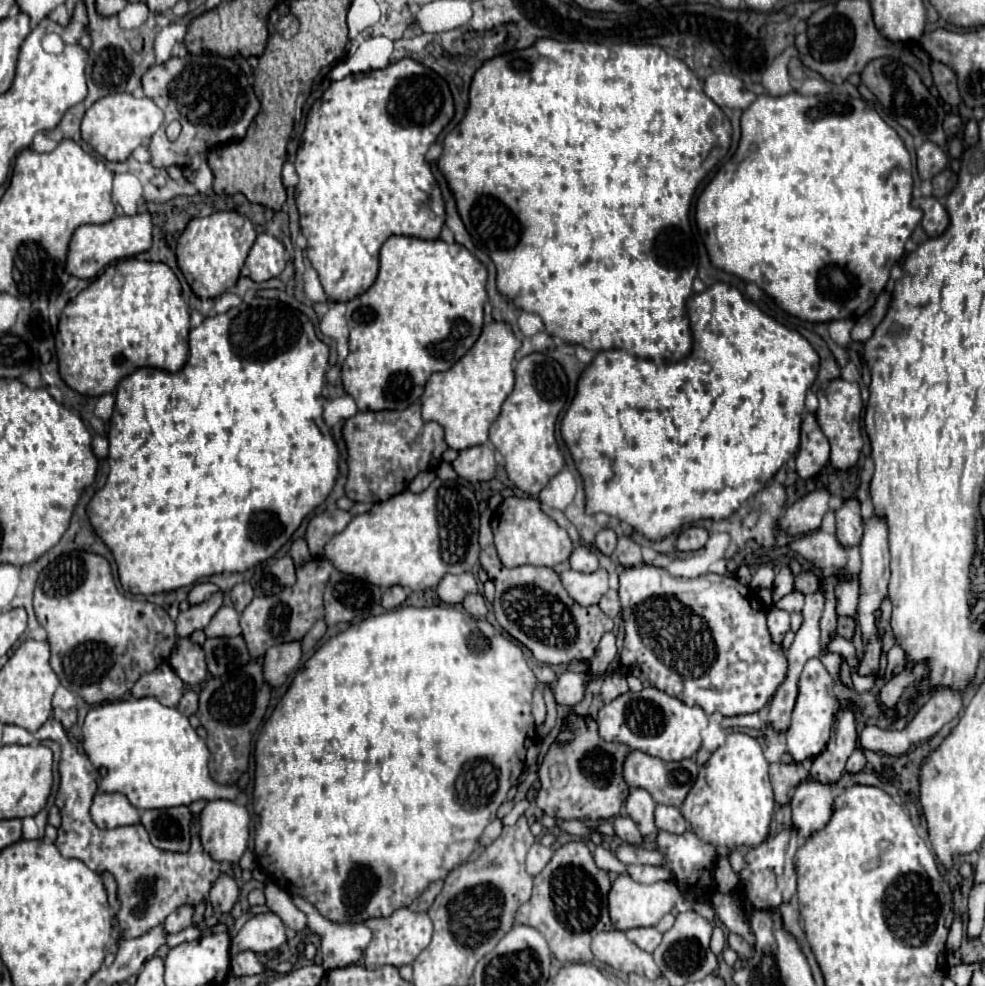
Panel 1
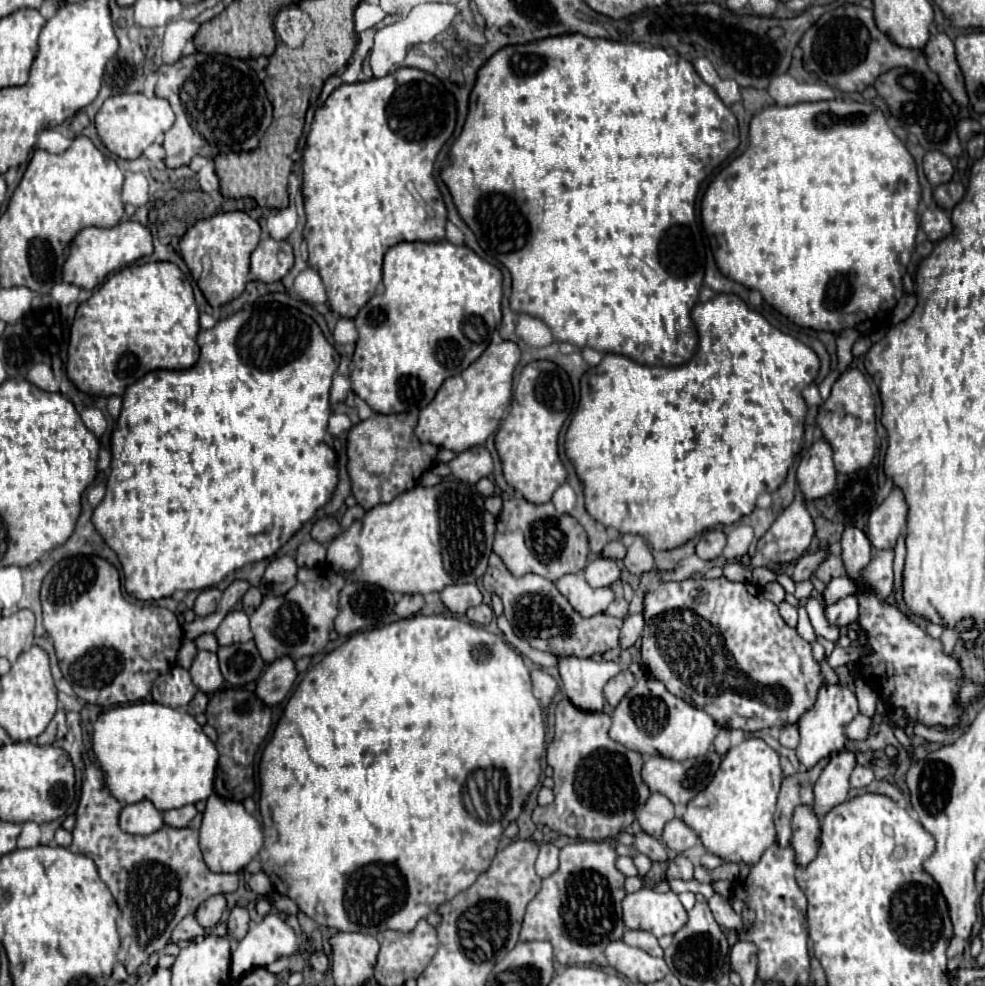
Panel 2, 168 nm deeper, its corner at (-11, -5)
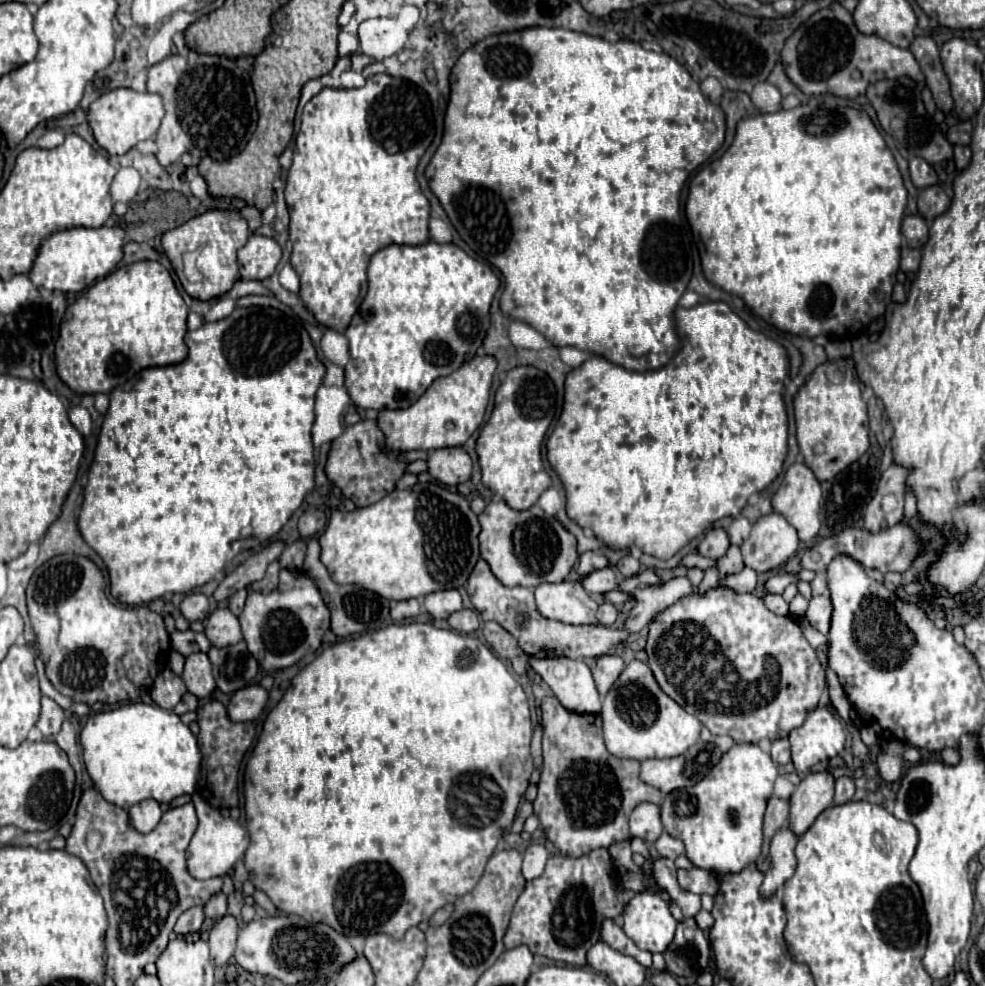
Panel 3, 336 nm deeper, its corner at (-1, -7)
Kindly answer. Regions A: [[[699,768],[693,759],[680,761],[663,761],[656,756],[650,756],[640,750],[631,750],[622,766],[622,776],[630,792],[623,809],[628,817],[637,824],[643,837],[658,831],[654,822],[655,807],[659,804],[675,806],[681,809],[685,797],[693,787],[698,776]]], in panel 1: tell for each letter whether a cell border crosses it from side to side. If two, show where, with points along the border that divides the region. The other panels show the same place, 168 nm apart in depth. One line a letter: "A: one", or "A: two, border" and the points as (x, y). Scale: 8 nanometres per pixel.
A: two, border (630, 789), (633, 787), (644, 789), (658, 804)

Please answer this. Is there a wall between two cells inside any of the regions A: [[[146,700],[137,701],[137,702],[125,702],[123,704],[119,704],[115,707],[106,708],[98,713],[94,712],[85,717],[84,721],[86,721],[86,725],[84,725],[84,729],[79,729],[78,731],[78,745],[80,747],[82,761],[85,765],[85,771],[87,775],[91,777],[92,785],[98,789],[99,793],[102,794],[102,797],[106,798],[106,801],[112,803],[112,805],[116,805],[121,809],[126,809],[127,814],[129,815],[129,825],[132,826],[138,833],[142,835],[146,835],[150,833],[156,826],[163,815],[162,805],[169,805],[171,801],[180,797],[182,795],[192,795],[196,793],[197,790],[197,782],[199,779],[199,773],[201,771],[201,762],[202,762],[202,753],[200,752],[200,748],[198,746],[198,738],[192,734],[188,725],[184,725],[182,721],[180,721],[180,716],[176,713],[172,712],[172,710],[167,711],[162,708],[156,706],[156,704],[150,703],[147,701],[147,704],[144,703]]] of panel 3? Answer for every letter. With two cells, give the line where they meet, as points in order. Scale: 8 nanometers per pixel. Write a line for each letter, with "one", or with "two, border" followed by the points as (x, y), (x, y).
A: two, border (162, 804), (153, 798), (145, 798), (132, 805), (128, 810)

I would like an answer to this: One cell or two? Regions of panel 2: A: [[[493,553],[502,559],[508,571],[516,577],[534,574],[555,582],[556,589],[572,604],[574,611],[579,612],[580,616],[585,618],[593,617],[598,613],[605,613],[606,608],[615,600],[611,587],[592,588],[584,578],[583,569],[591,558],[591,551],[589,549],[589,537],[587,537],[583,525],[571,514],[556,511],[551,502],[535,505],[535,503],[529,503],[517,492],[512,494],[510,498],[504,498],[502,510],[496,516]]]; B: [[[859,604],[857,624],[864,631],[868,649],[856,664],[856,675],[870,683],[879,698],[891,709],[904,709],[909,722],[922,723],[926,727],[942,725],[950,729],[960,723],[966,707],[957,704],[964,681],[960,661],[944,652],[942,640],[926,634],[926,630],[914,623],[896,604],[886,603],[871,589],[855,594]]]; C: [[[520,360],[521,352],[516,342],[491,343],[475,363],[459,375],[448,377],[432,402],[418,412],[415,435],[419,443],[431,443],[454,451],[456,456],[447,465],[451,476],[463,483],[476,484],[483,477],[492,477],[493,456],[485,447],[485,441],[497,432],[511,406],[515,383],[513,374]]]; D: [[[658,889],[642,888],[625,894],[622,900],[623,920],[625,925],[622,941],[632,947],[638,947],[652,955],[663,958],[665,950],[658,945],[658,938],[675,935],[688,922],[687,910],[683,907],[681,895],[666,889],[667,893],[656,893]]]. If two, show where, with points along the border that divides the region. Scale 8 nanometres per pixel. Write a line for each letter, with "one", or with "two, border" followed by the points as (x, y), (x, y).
A: two, border (582, 572), (563, 574), (554, 581)
B: one
C: two, border (484, 446), (482, 444), (469, 446), (455, 453)
D: two, border (626, 929), (648, 930), (657, 938)

